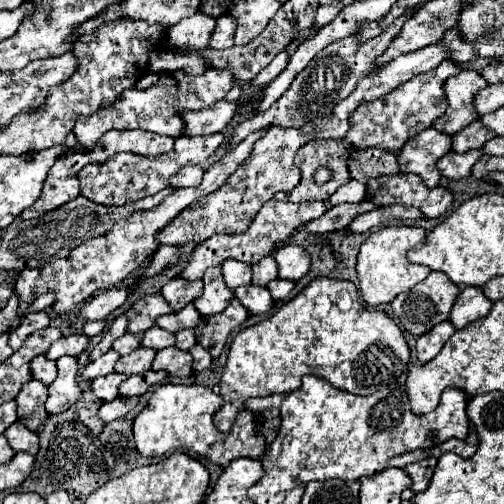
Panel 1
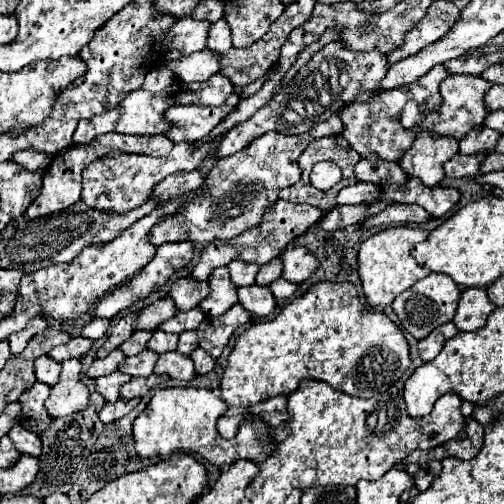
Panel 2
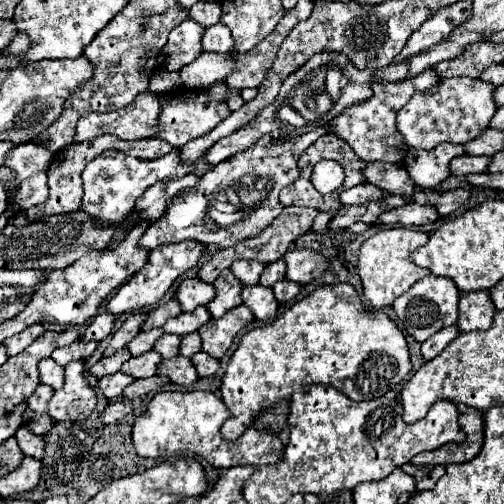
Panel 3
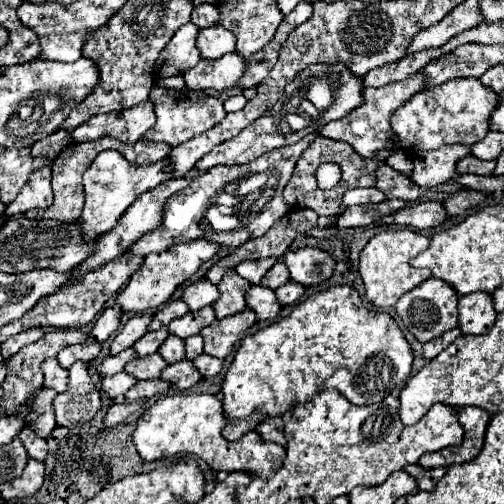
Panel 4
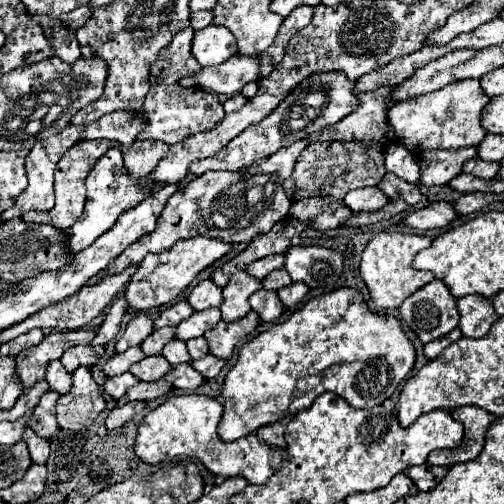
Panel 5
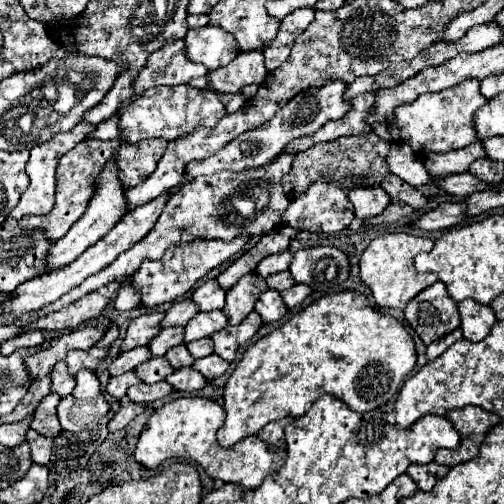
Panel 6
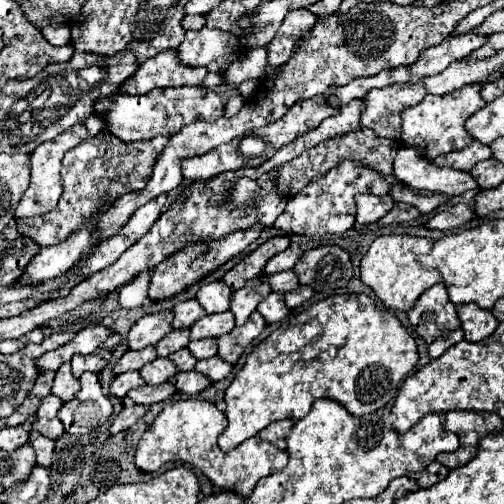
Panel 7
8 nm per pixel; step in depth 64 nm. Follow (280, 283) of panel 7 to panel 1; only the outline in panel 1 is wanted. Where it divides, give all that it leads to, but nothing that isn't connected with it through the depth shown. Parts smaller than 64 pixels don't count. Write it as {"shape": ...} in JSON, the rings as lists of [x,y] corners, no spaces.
{"shape":[[[268,254],[258,264],[252,264],[252,284],[254,286],[266,286],[270,280],[278,278],[278,268],[274,258]]]}

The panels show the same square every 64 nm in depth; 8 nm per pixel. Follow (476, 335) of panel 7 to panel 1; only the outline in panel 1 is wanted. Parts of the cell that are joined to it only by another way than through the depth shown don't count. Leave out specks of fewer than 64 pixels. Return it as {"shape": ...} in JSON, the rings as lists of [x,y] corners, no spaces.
{"shape":[[[464,288],[454,302],[450,322],[454,324],[454,328],[460,330],[478,318],[484,318],[490,308],[492,302],[484,296],[482,288]]]}

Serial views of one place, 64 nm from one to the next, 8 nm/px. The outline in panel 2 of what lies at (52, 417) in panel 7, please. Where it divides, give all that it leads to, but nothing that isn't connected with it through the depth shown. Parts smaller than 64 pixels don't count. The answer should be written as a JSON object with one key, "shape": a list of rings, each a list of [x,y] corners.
{"shape":[[[34,382],[32,388],[28,388],[28,392],[24,392],[20,396],[20,404],[22,404],[22,412],[20,412],[20,424],[32,432],[44,432],[48,428],[48,424],[52,422],[50,414],[44,408],[44,402],[50,394],[50,386],[42,384],[42,382]]]}

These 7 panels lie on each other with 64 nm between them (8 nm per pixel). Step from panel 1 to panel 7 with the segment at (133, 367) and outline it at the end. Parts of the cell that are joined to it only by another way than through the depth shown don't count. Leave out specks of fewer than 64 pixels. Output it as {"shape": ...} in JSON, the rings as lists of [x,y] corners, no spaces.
{"shape":[[[156,358],[152,360],[152,364],[140,368],[140,376],[144,378],[144,382],[152,386],[168,382],[174,374],[176,374],[176,366],[168,358]]]}

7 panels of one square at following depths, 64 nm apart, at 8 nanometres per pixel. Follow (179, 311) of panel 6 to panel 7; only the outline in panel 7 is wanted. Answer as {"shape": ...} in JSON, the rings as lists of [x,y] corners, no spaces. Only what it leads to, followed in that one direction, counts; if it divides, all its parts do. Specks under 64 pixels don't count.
{"shape":[[[184,300],[172,308],[172,314],[174,314],[172,328],[188,328],[188,326],[192,326],[194,320],[204,316],[206,312],[196,300]]]}

